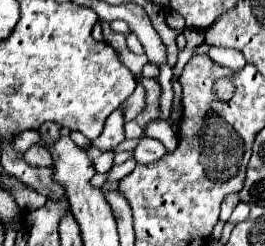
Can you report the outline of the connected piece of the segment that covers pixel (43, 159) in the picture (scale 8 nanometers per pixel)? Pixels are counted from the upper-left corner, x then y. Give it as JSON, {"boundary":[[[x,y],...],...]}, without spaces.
{"boundary":[[[33,146],[25,152],[25,162],[31,166],[45,166],[45,168],[53,168],[53,158],[51,154],[41,148],[41,146]]]}

